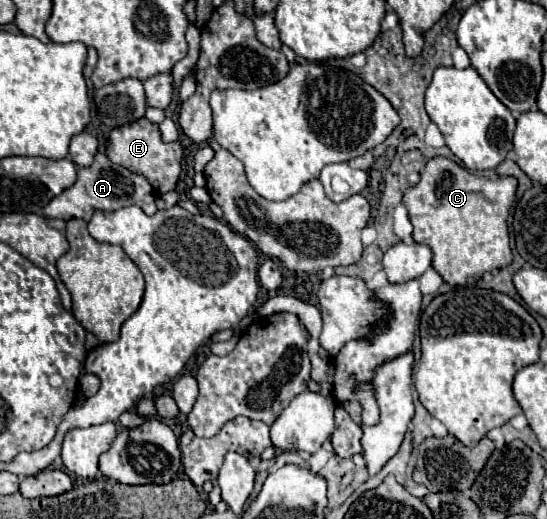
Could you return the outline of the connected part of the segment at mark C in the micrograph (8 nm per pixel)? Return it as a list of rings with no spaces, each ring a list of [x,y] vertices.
[[[434,157],[426,163],[420,181],[406,191],[402,203],[406,205],[410,221],[414,225],[414,233],[412,233],[414,241],[430,245],[434,253],[432,267],[442,275],[446,283],[466,285],[468,279],[472,277],[478,279],[492,269],[500,269],[512,263],[514,257],[510,251],[508,213],[516,199],[516,185],[518,181],[514,177],[498,177],[498,179],[480,177],[446,157]]]

